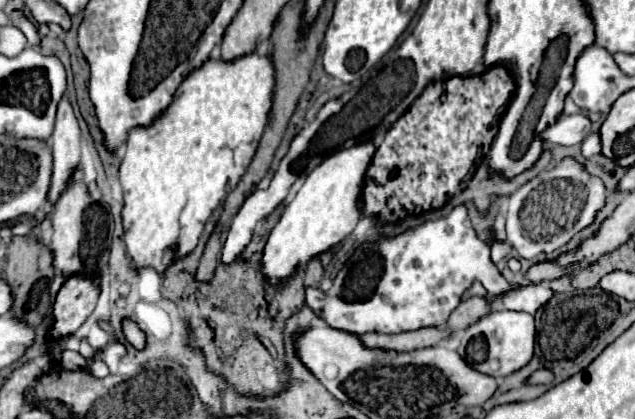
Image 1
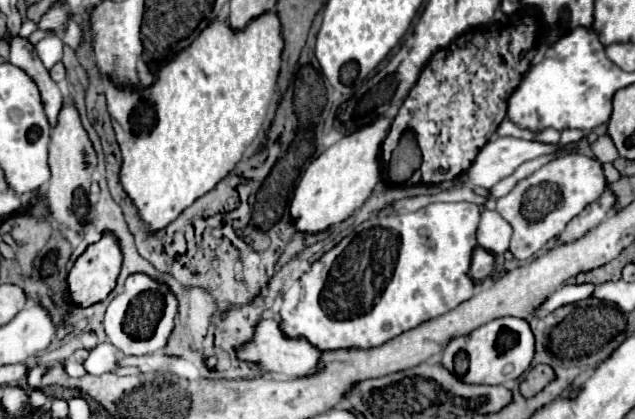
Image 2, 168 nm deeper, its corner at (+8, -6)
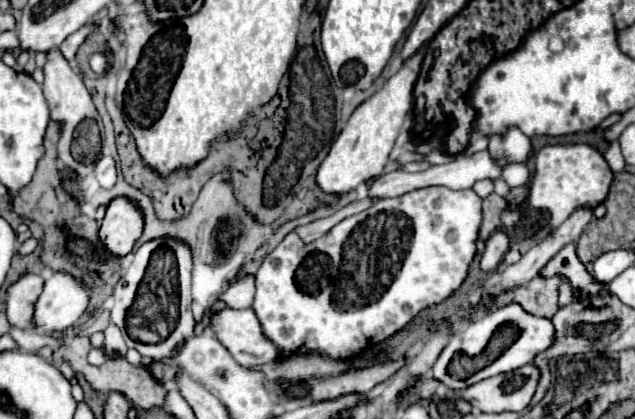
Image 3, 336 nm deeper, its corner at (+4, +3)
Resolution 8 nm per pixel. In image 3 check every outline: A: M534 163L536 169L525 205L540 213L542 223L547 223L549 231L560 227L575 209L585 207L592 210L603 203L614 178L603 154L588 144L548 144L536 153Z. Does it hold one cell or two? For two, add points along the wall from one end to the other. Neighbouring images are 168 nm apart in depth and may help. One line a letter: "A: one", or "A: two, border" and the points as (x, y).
A: one

